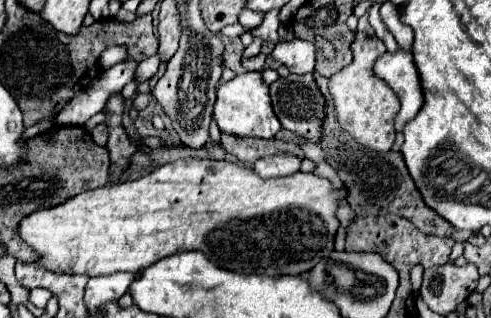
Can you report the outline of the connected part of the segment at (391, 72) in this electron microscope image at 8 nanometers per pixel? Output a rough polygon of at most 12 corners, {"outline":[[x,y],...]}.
{"outline":[[385,52],[373,74],[399,98],[395,130],[403,130],[421,104],[411,52]]}

